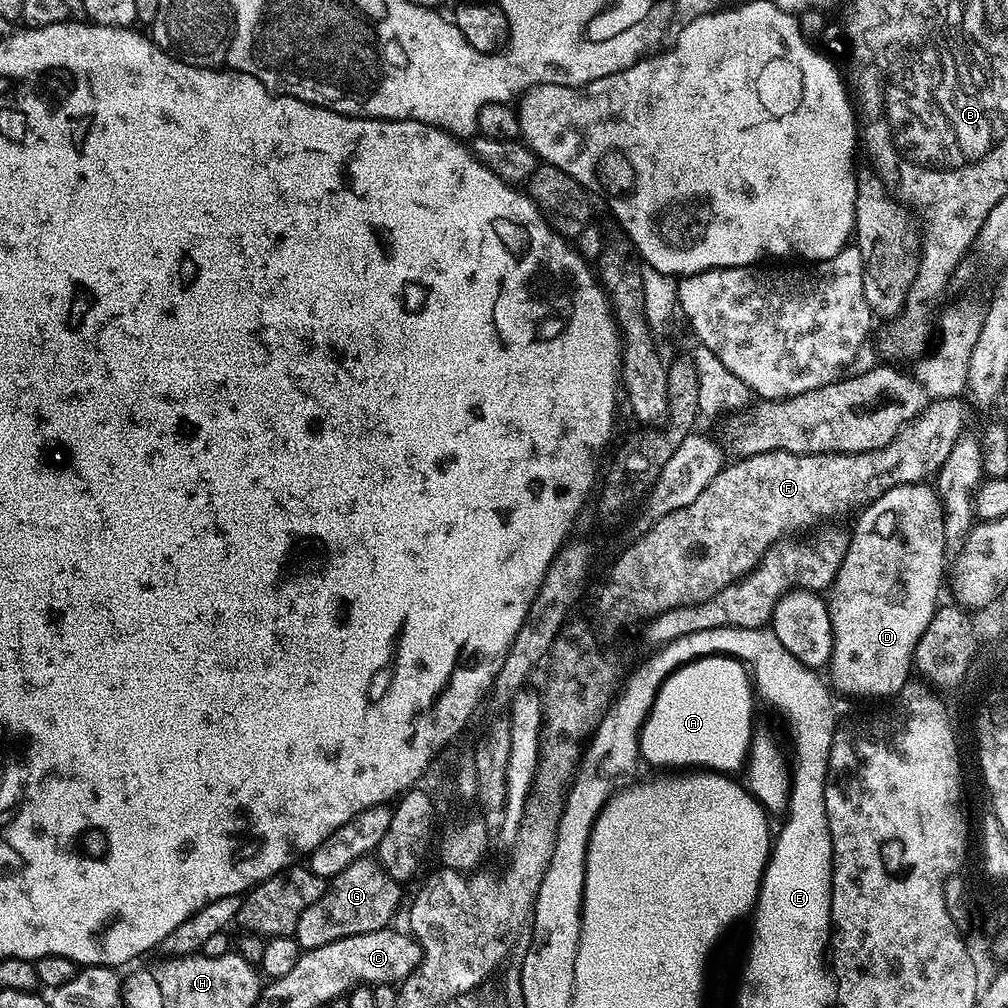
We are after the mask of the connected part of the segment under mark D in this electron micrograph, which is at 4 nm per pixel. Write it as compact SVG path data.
M921 482L886 490L857 516L856 533L848 536L846 556L832 580L826 602L832 626L828 680L838 694L888 698L909 683L916 647L935 616L940 583L946 580L944 507L937 489Z

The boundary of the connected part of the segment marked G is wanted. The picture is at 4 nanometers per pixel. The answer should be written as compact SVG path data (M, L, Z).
M365 858L350 862L342 874L328 881L328 888L298 918L294 933L301 949L317 948L326 942L334 942L343 936L366 934L379 928L389 927L393 923L392 915L400 904L401 885L384 868L379 859Z

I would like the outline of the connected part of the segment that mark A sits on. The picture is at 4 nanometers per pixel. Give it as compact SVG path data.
M700 657L677 668L664 680L640 730L641 759L656 766L703 768L724 774L741 769L754 735L752 696L747 667L736 657Z

